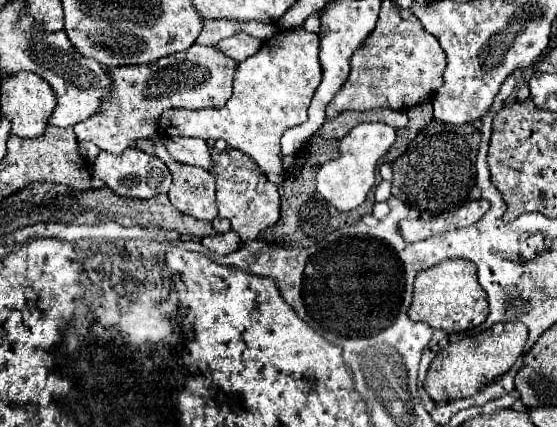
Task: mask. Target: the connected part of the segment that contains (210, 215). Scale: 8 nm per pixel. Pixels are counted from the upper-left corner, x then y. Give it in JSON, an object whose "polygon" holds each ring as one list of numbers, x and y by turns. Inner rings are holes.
{"polygon":[[160,136,152,138,156,144,156,156,164,160,174,182,168,190,170,202,188,216,198,220,214,220,216,212,216,198,214,198,214,176,208,170,200,170,194,166,178,164,160,142]]}

